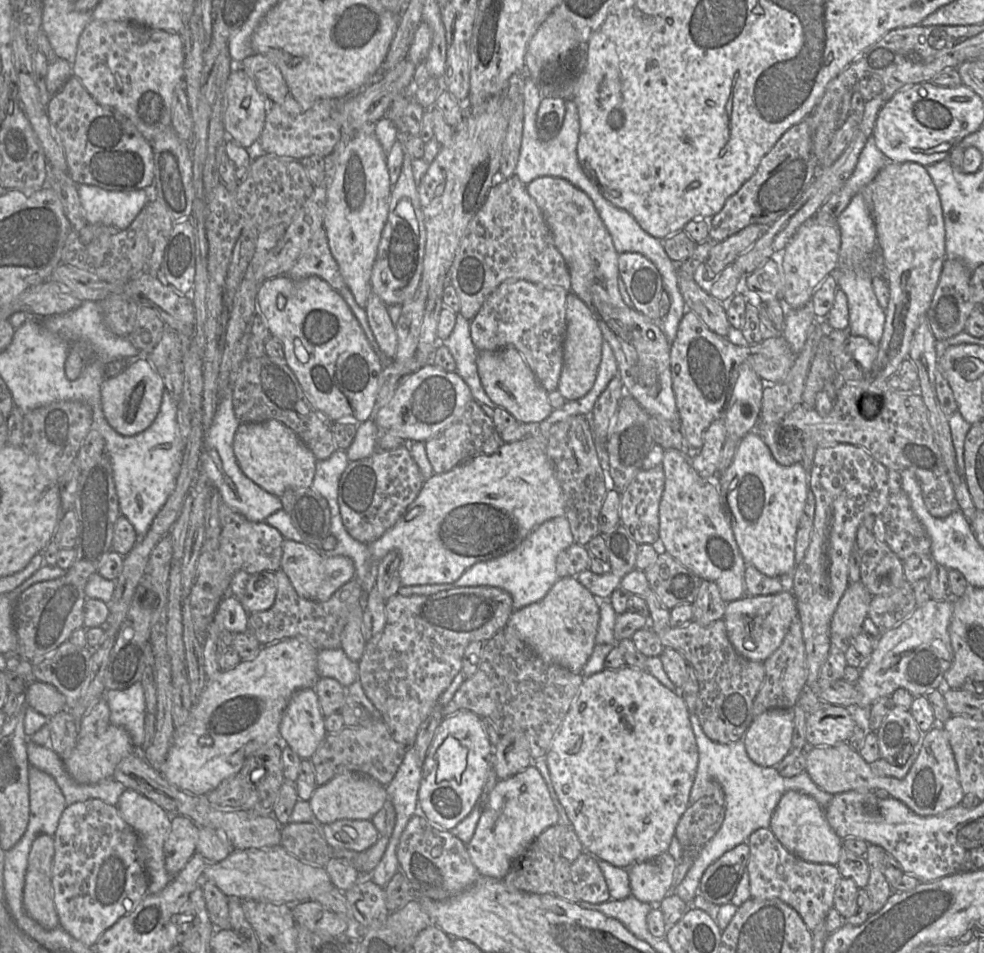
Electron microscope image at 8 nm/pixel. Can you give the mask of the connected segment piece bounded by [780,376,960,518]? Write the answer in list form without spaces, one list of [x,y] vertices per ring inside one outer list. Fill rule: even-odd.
[[[870,376],[863,380],[842,382],[830,413],[821,416],[815,409],[803,405],[796,406],[780,422],[780,426],[793,426],[802,432],[803,438],[811,438],[818,446],[834,446],[848,443],[861,446],[888,470],[911,470],[921,487],[924,503],[930,514],[936,518],[945,518],[959,510],[959,504],[948,475],[939,447],[935,443],[933,430],[928,419],[928,410],[919,392],[899,394],[890,390],[887,379]]]

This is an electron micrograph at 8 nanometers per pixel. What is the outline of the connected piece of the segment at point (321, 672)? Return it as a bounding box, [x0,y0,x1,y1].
[317,648,358,688]

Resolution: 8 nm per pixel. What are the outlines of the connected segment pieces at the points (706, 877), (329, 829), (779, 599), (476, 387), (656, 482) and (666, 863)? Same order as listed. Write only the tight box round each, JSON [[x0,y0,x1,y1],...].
[[698,842,749,906],[320,820,380,853],[724,592,798,662],[443,314,497,409],[620,464,665,544],[628,852,675,906]]

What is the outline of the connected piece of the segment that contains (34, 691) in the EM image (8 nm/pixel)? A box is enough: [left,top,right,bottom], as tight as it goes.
[25,680,65,717]

